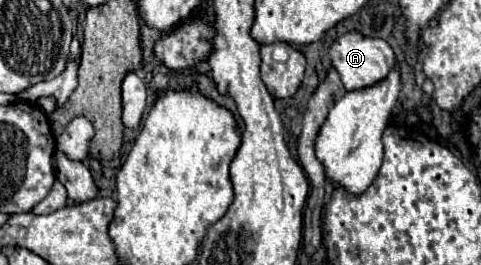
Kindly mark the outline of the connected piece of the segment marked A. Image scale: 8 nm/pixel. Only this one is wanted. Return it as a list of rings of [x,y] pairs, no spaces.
[[[358,31],[340,35],[332,43],[328,55],[330,55],[332,67],[338,71],[340,79],[348,91],[354,91],[356,87],[368,87],[368,83],[376,83],[376,79],[384,79],[384,75],[388,75],[388,67],[392,67],[392,63],[396,63],[396,55],[384,39],[366,37]]]

